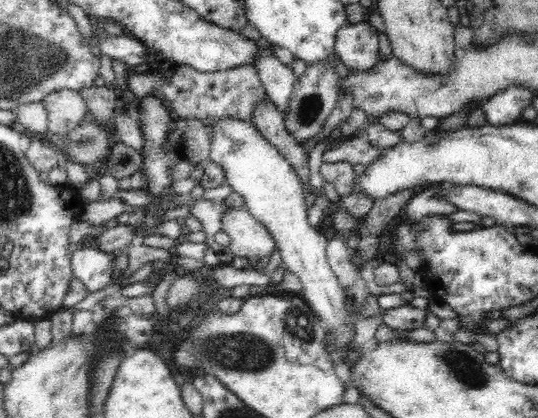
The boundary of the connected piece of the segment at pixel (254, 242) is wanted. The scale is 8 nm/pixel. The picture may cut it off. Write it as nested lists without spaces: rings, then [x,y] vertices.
[[[230,207],[224,213],[222,230],[230,236],[229,247],[236,256],[237,263],[256,257],[260,265],[263,265],[277,249],[272,234],[244,207]]]

